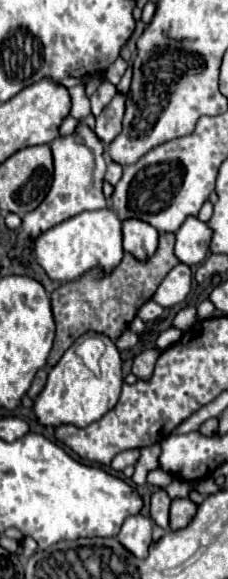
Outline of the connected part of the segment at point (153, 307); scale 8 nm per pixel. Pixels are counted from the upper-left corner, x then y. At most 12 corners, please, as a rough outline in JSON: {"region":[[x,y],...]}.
{"region":[[155,301],[147,303],[139,309],[143,321],[153,321],[163,313],[163,307]]}

